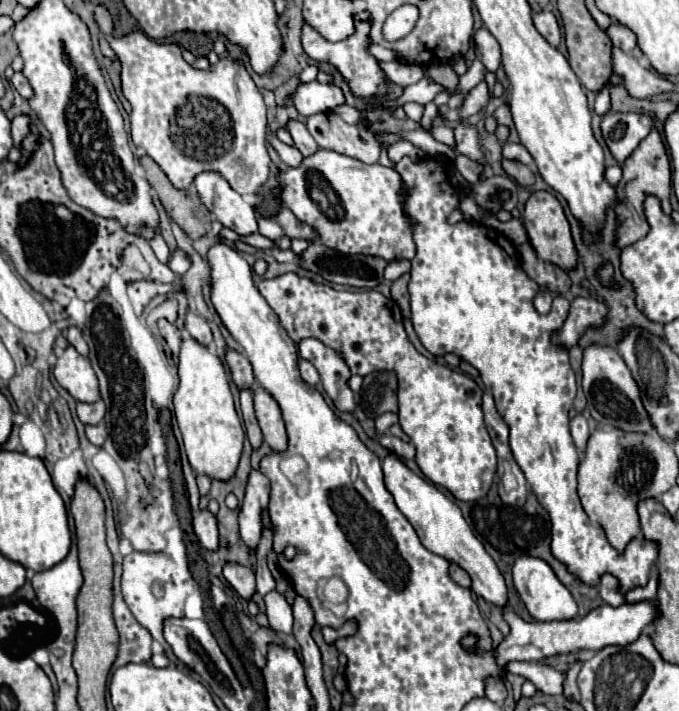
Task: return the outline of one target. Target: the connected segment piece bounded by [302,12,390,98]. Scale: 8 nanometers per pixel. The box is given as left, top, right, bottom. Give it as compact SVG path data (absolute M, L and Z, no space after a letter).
M364 12L362 16L354 16L354 34L340 42L324 40L324 36L320 36L320 32L316 32L312 26L304 24L302 26L302 48L312 60L328 62L328 64L336 66L336 70L348 82L352 96L356 96L356 98L386 98L390 94L390 80L388 80L386 72L380 68L378 60L368 52L368 48L372 46L372 38L368 36L368 32L370 32L368 12Z

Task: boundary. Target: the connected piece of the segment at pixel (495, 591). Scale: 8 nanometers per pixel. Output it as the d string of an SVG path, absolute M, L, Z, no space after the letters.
M390 452L388 456L382 458L382 472L384 472L384 484L386 484L388 492L392 494L398 510L414 526L420 542L430 552L444 556L450 562L460 564L472 578L472 592L476 596L482 596L486 602L502 608L508 602L504 578L502 578L498 566L494 564L492 556L488 556L488 552L484 550L480 540L474 536L474 532L468 526L468 522L464 520L460 508L448 496L444 496L430 480L414 474L394 452Z

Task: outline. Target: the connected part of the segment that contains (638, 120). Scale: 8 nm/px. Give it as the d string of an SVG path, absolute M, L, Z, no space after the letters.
M616 112L616 114L606 114L602 118L602 134L604 140L618 160L622 164L648 136L652 130L652 118L648 114L634 114L634 112Z

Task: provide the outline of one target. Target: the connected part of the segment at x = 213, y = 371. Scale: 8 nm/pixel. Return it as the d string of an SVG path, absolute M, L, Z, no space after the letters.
M184 338L180 348L178 376L180 386L174 394L174 416L182 432L190 466L198 474L206 474L216 480L230 480L242 454L244 428L234 408L224 364L212 348L200 344L198 340Z

